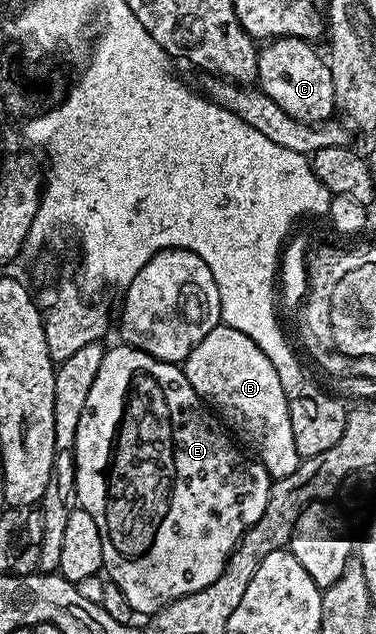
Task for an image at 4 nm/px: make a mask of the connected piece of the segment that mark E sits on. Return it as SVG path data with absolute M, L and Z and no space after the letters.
M119 343L116 349L108 348L104 352L101 368L97 371L97 379L93 379L93 388L89 390L89 396L85 398L85 407L81 411L81 423L77 423L73 450L75 496L81 508L89 511L89 515L93 515L93 520L97 522L97 531L101 531L101 551L106 576L111 583L116 584L124 592L129 607L136 614L154 615L173 599L209 587L209 583L213 583L213 579L221 575L221 571L227 565L229 555L235 550L243 534L249 527L253 527L253 523L257 523L257 519L261 519L261 511L265 511L265 503L269 503L269 491L273 478L267 474L265 467L258 459L246 461L243 458L244 450L242 448L239 450L238 447L240 448L233 440L232 434L225 428L224 422L199 398L197 391L193 391L189 379L178 364L157 359L143 349L132 349L126 343Z

